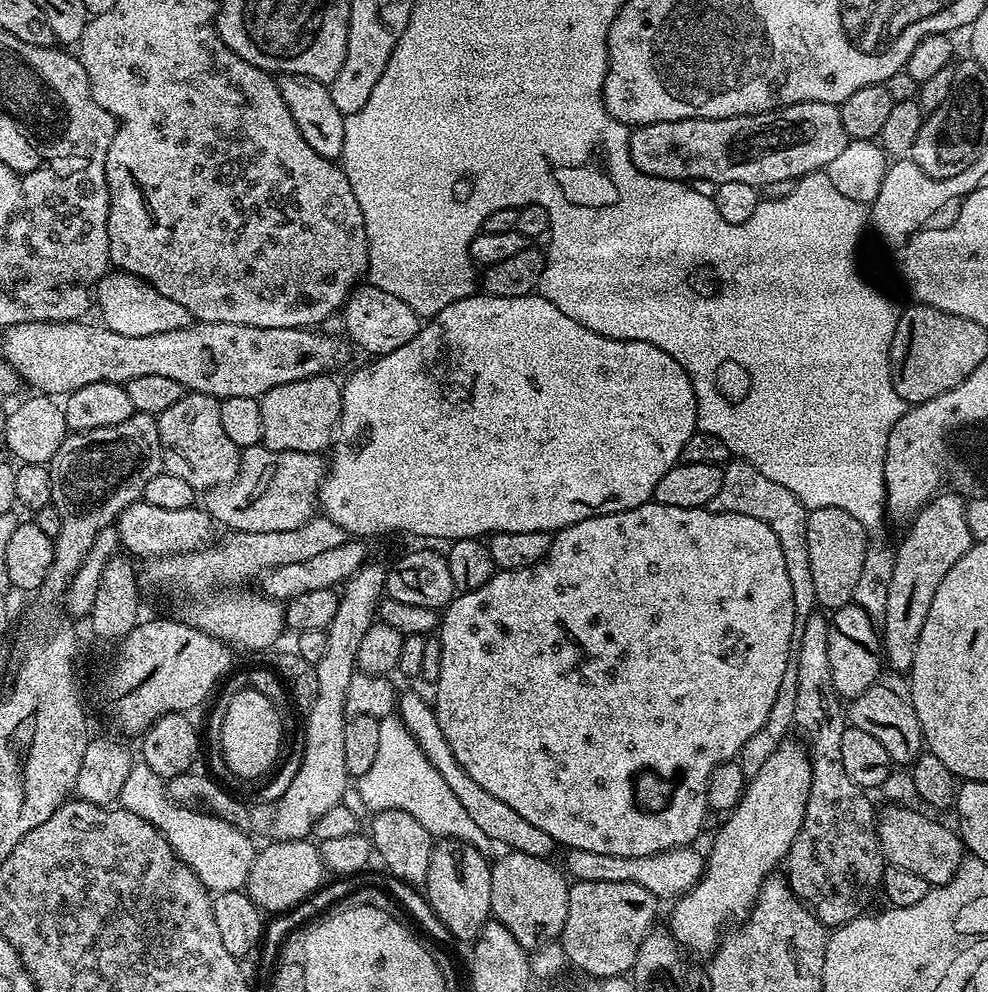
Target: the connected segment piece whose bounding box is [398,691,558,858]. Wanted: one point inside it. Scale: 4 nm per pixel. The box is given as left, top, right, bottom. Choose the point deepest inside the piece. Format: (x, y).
(502, 824)

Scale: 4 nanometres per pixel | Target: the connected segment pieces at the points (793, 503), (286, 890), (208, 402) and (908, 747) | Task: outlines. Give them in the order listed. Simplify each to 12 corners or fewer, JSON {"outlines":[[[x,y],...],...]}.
{"outlines":[[[742,459],[723,465],[708,511],[766,522],[798,610],[815,609],[809,509]],[[311,839],[279,840],[253,855],[246,891],[279,914],[326,880]],[[185,391],[156,416],[163,471],[198,490],[238,474],[220,400]],[[884,682],[846,704],[851,727],[911,766],[925,747],[907,695]]]}

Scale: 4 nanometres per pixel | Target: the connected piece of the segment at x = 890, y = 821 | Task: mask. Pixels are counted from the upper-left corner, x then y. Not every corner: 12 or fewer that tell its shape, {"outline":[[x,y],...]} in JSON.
{"outline":[[885,803],[876,818],[891,867],[930,886],[965,859],[957,833],[927,811]]}

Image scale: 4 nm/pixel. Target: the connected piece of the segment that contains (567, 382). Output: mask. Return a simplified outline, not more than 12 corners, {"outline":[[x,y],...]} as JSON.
{"outline":[[467,296],[340,416],[352,538],[555,533],[656,495],[686,370]]}

